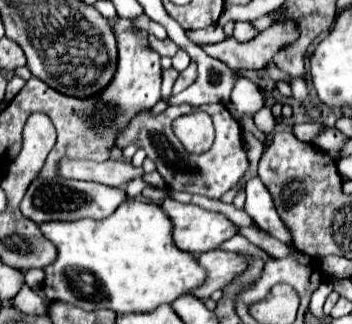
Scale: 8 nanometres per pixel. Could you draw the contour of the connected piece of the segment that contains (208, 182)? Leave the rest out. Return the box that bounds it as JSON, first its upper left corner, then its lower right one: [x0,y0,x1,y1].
[117,104,249,198]

